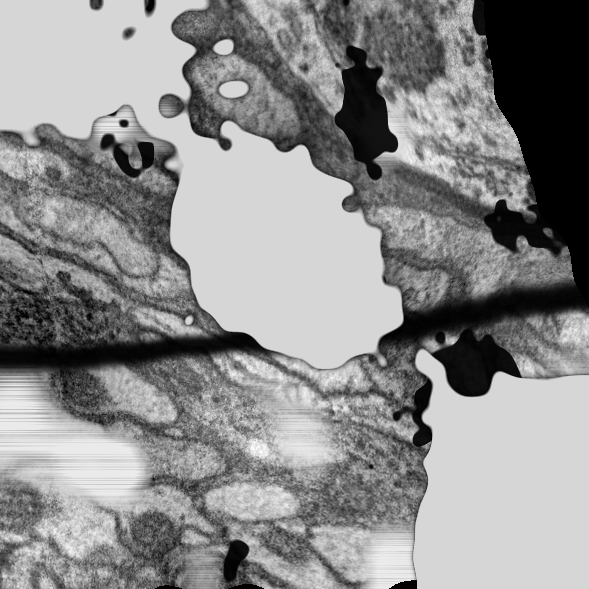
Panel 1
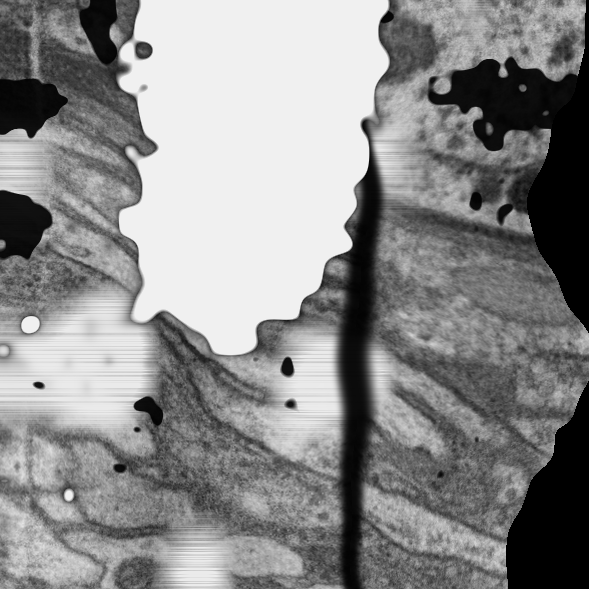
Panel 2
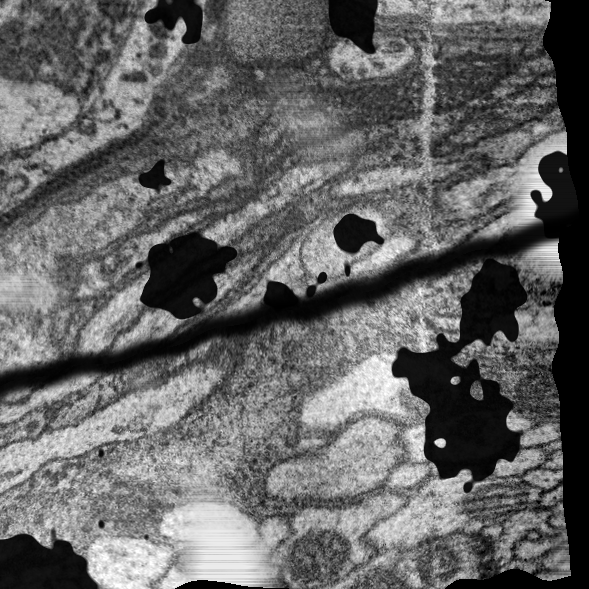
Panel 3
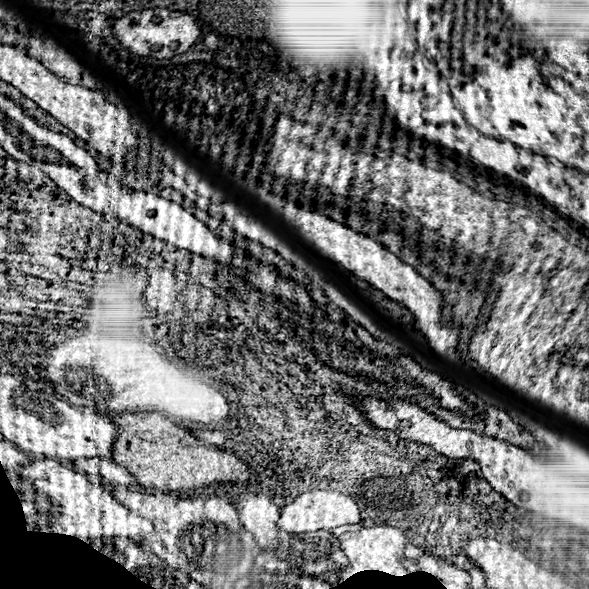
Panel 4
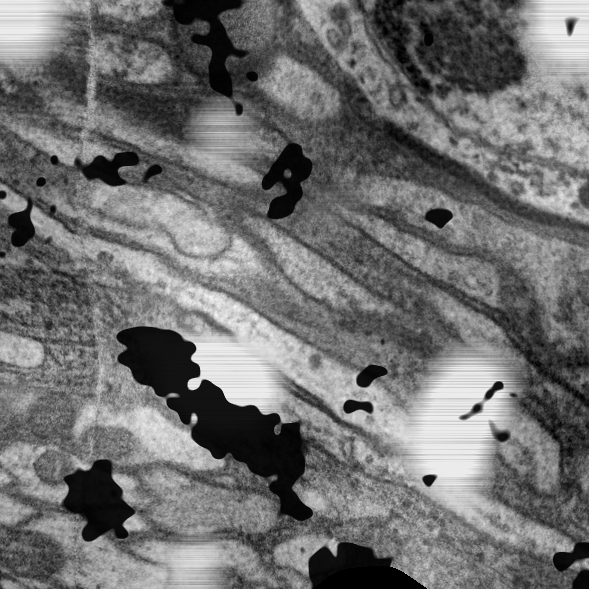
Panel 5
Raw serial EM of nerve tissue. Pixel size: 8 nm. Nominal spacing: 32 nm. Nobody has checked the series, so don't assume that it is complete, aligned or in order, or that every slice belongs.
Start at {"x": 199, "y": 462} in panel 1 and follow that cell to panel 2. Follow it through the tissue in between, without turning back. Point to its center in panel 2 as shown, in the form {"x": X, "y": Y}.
{"x": 105, "y": 490}

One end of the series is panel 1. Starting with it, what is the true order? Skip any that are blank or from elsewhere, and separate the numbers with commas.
1, 5, 2, 3, 4

